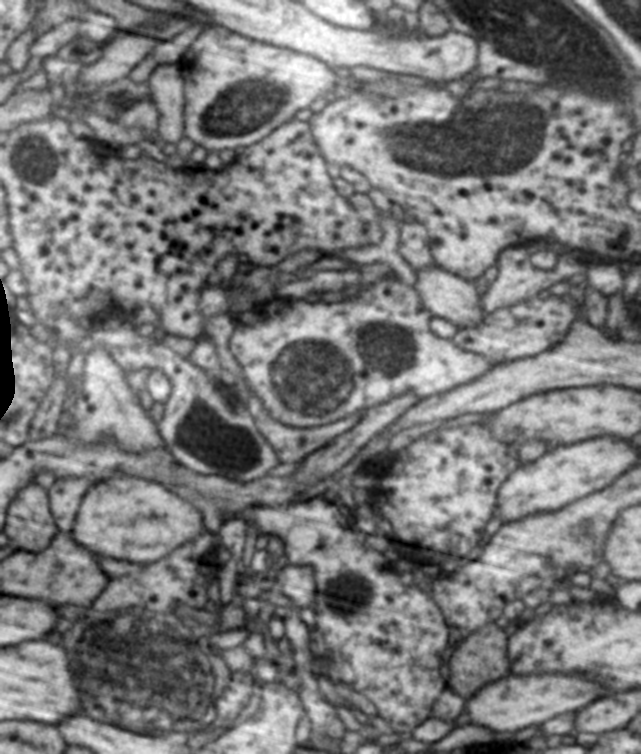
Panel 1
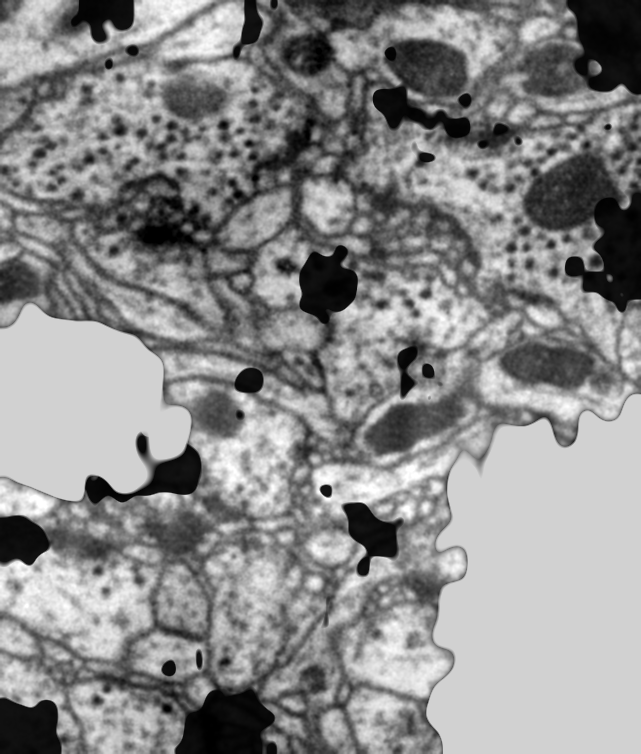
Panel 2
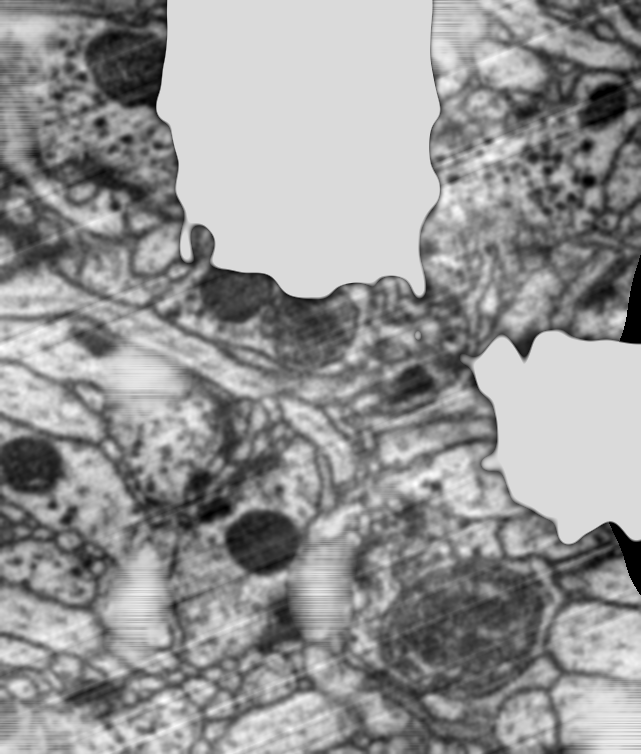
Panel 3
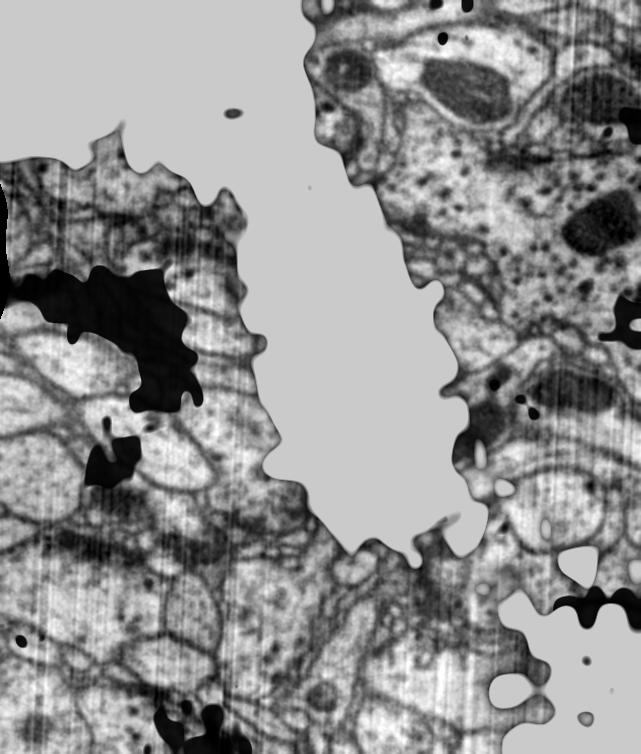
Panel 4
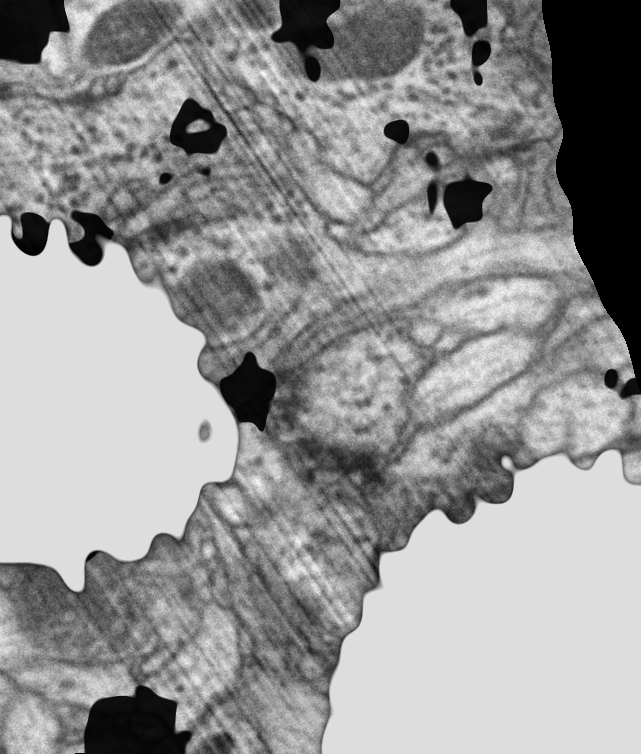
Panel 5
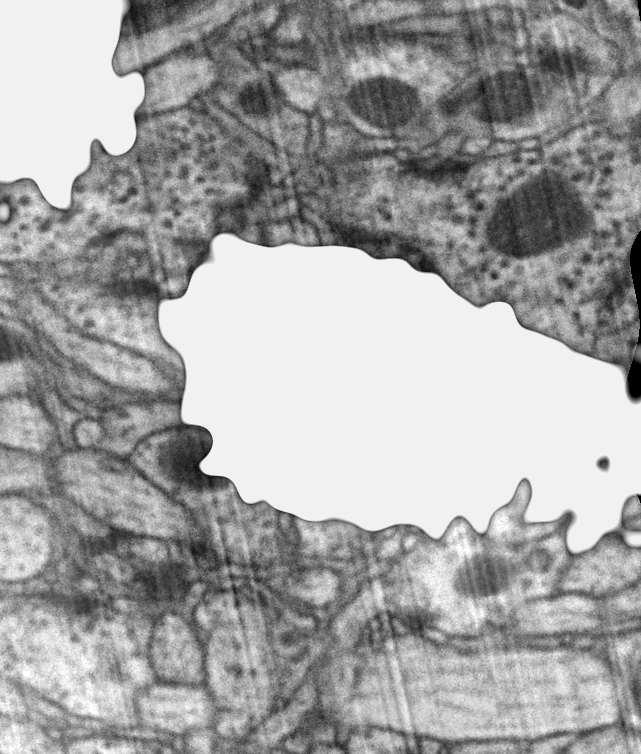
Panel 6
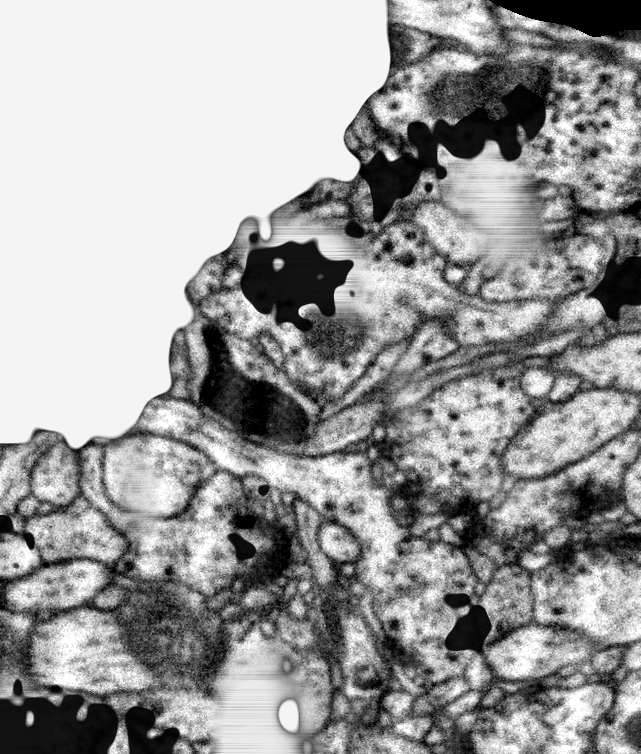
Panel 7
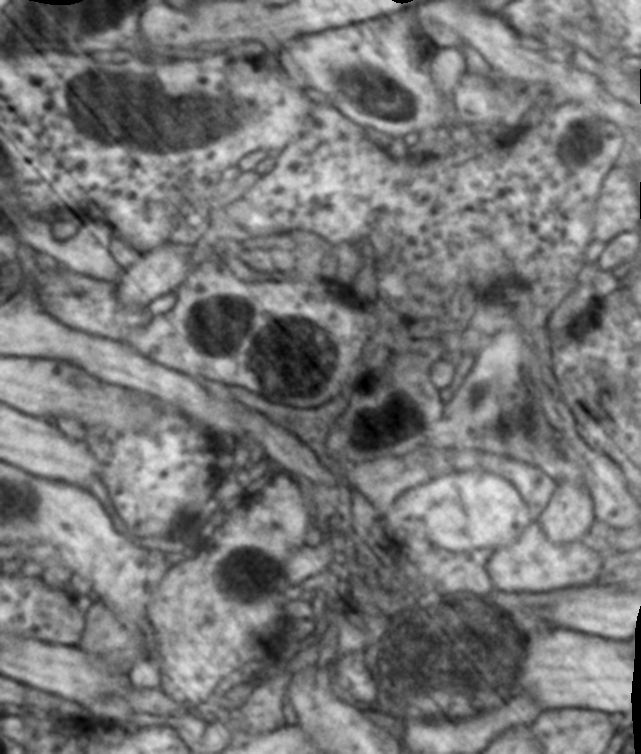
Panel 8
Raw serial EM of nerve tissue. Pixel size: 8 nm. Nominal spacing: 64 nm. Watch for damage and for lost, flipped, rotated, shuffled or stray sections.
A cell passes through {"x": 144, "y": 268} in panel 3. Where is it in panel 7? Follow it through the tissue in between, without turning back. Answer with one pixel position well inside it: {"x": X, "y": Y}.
{"x": 462, "y": 243}

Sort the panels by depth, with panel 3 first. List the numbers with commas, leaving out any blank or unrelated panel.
3, 8, 1, 5, 7, 4, 2, 6

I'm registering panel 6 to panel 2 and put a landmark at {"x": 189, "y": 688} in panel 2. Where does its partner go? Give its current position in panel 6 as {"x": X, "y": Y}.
{"x": 189, "y": 739}

